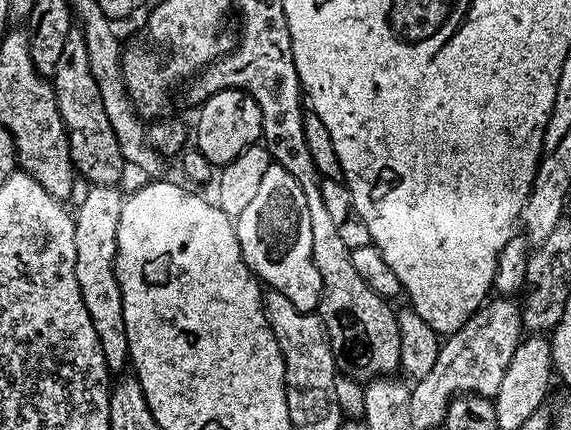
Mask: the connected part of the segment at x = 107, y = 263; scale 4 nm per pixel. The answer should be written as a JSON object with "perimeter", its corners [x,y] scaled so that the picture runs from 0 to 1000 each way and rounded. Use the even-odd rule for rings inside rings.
{"perimeter":[[[168,428],[149,451],[149,470],[138,474],[128,493],[131,542],[128,556],[135,572],[135,665],[142,674],[142,693],[149,702],[149,721],[156,721],[156,740],[163,749],[163,767],[170,767],[170,795],[177,795],[177,823],[184,823],[184,842],[196,867],[214,867],[226,847],[226,795],[219,777],[219,721],[212,702],[212,665],[201,635],[201,593],[205,591],[205,516],[212,516],[212,479],[219,463],[207,435],[193,428]]]}

